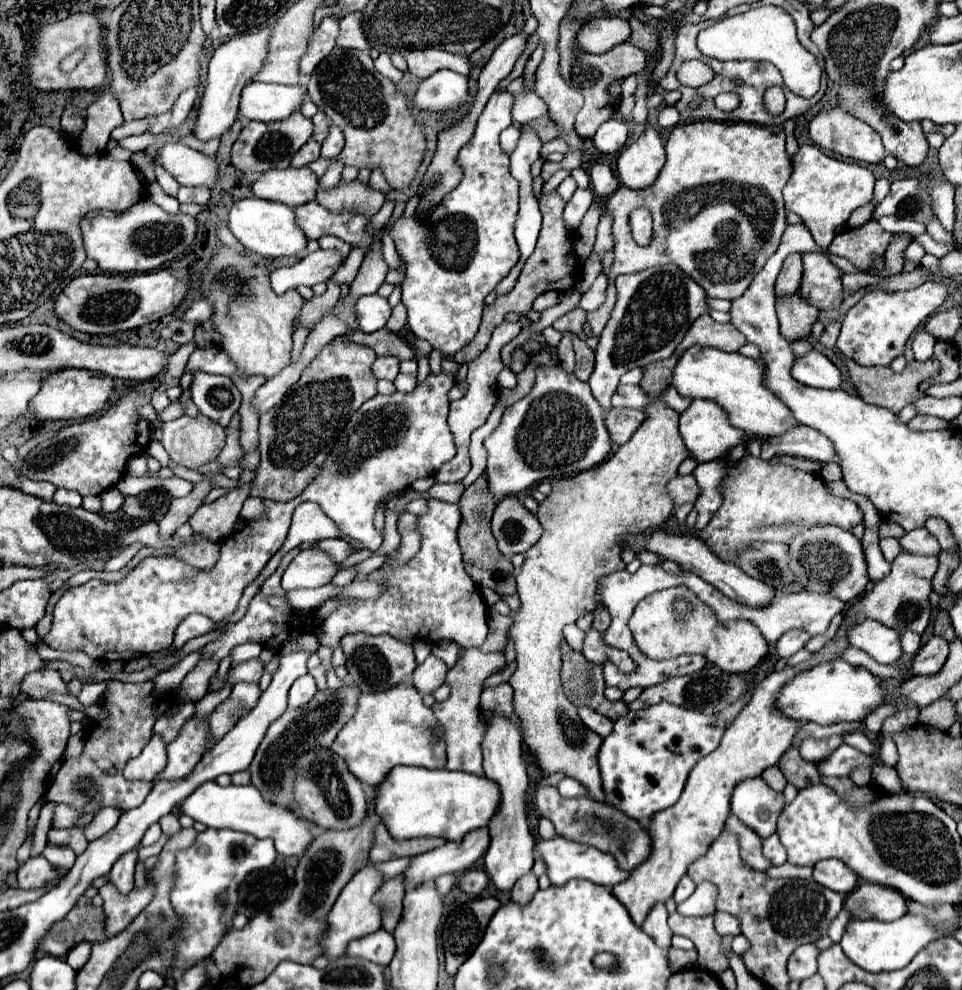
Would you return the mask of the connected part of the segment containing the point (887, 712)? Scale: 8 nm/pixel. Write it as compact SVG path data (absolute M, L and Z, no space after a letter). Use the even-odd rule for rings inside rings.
M886 703L886 705L880 705L876 711L872 711L866 719L864 719L864 727L872 733L872 735L878 735L880 729L882 729L882 723L886 717L894 715L896 713L896 705L894 703Z

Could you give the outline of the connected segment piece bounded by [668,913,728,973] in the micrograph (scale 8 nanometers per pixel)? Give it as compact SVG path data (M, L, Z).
M672 913L668 917L668 925L674 935L684 935L694 941L702 967L712 973L722 973L728 969L728 957L722 953L720 935L714 929L714 915L684 917L680 913Z

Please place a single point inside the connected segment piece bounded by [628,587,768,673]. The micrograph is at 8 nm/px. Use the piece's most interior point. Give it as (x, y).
(736, 646)

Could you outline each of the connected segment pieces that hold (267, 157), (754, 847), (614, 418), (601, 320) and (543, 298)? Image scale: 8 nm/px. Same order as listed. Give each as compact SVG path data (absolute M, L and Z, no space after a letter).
M294 113L294 117L288 117L286 121L278 121L278 123L250 121L240 131L238 141L234 143L232 165L244 173L246 171L264 173L268 169L286 169L286 167L290 167L294 153L312 137L312 129L314 129L312 121L306 119L302 113Z
M728 815L724 829L738 837L740 857L742 861L746 861L746 865L750 865L756 871L766 871L770 867L770 861L762 857L762 839L752 829L748 829L736 815Z
M612 407L606 415L606 427L610 439L618 445L624 445L634 435L634 431L642 421L644 421L644 411L630 407Z
M610 281L610 283L608 283L608 297L606 297L604 305L602 305L598 311L588 313L588 325L590 325L590 329L592 329L592 335L600 337L602 329L606 327L606 323L608 323L608 319L610 319L610 313L612 313L612 309L614 309L614 305L616 305L616 287L614 287L614 281Z
M546 291L546 293L542 293L536 301L534 301L534 311L544 311L544 309L548 309L548 307L554 307L556 303L560 303L560 299L562 299L562 293L558 293L558 291Z

